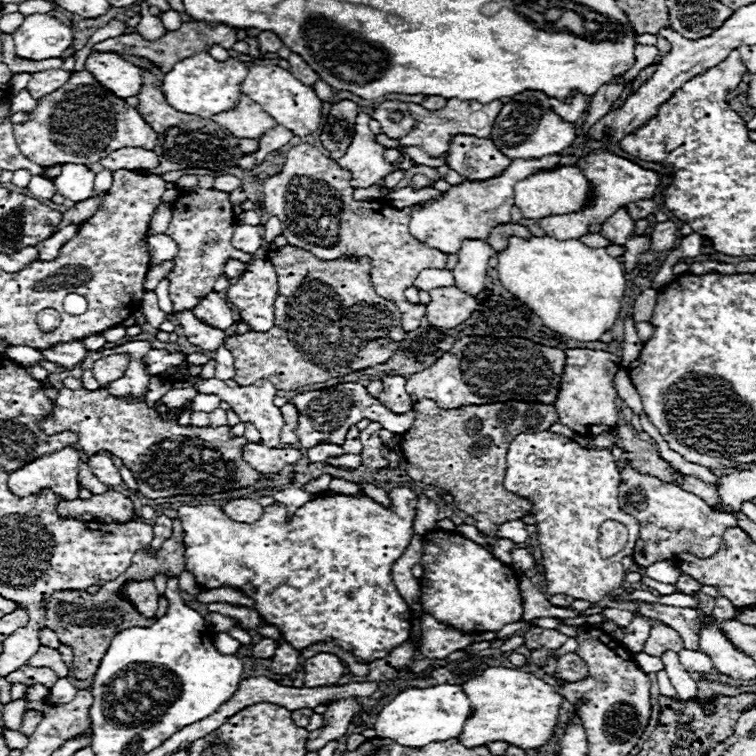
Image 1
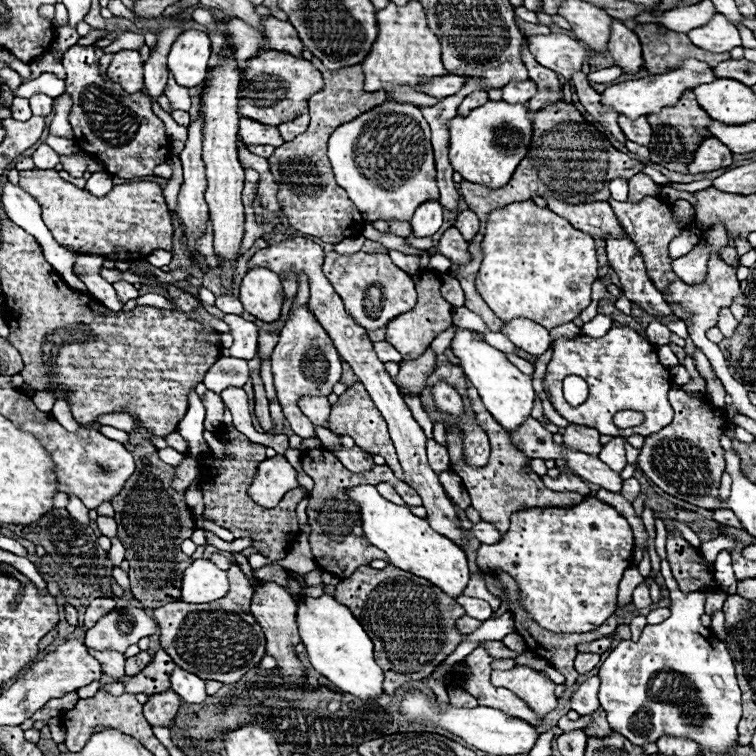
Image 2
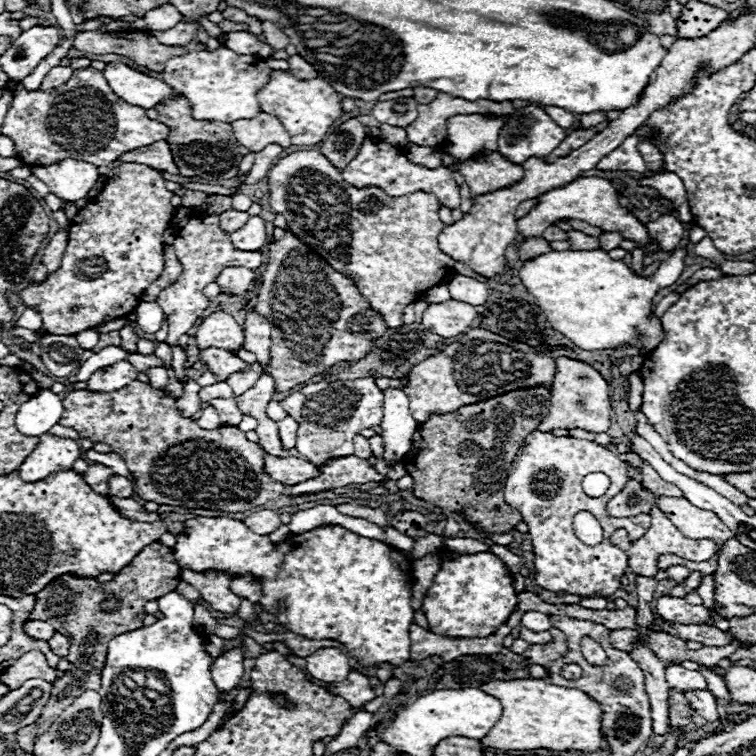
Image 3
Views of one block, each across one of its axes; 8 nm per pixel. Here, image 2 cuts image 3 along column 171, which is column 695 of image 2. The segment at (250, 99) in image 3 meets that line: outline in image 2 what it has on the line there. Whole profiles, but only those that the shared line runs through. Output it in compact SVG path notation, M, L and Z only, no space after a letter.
M686 60L682 64L682 68L670 70L666 74L654 74L654 76L640 78L640 80L626 80L626 82L620 82L620 84L612 84L600 96L602 96L602 104L606 108L612 108L614 112L624 114L626 118L634 120L638 116L656 114L662 106L672 106L674 102L678 102L678 98L682 96L684 90L692 90L694 86L710 82L710 80L714 80L714 74L712 74L710 66L706 66L704 62Z

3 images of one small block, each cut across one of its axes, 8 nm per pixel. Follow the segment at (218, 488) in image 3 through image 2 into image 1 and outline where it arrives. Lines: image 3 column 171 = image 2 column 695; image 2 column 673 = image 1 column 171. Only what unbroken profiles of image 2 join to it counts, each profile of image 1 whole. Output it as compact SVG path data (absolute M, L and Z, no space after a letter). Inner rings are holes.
M62 388L58 392L58 398L52 404L52 414L42 418L38 422L40 430L46 434L58 434L64 430L70 430L78 436L80 450L88 456L96 452L112 452L116 458L124 462L128 470L134 472L134 476L140 478L140 488L138 492L144 494L146 498L166 498L166 496L176 496L176 494L214 494L214 492L224 492L230 488L244 488L260 480L262 476L250 468L240 454L240 446L248 442L246 438L230 438L230 426L224 428L198 428L198 426L178 426L176 420L162 420L154 408L148 408L146 402L128 402L128 400L118 400L108 394L106 388L100 390L70 390ZM172 388L170 392L166 392L164 400L168 400L168 406L178 408L178 406L182 406L184 402L192 400L198 394L199 392L192 390L192 388Z

